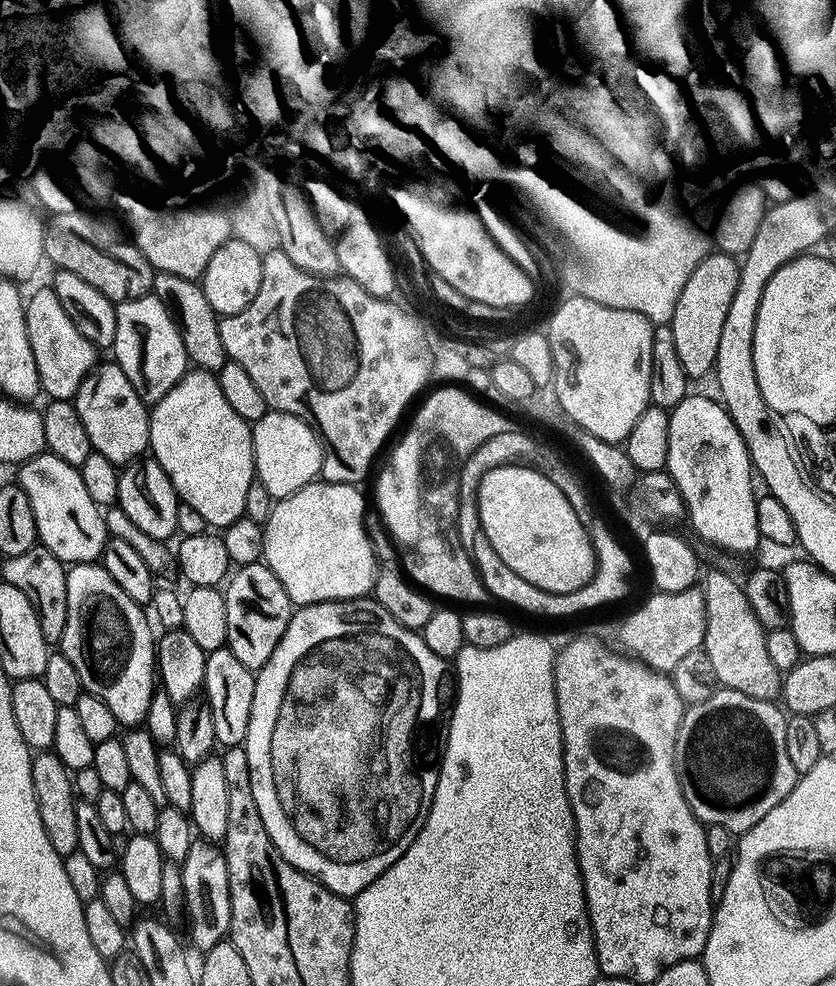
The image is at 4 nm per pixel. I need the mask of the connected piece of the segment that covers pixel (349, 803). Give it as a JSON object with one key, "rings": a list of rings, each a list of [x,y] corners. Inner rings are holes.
{"rings":[[[323,600],[322,602],[310,602],[301,608],[293,607],[289,611],[286,626],[282,630],[282,634],[278,638],[270,658],[266,658],[266,662],[260,667],[259,672],[255,673],[256,685],[254,686],[254,702],[252,703],[252,726],[248,729],[248,736],[245,738],[242,747],[246,758],[250,762],[250,782],[254,786],[254,806],[258,806],[258,818],[262,818],[262,826],[266,826],[266,834],[270,834],[270,842],[274,842],[278,854],[282,854],[282,858],[286,858],[286,862],[290,862],[290,866],[294,866],[299,872],[311,874],[320,883],[325,884],[330,891],[337,892],[339,896],[356,898],[359,897],[361,892],[365,892],[371,884],[378,882],[378,878],[386,875],[407,854],[410,846],[414,846],[414,842],[422,834],[422,830],[426,830],[426,822],[430,822],[430,814],[434,810],[434,802],[438,798],[438,786],[442,778],[444,759],[448,753],[448,730],[450,724],[446,719],[446,708],[444,712],[444,700],[440,697],[440,683],[444,680],[446,661],[438,658],[438,654],[434,654],[426,647],[426,642],[422,642],[417,629],[406,626],[406,622],[398,622],[398,618],[394,618],[394,614],[390,614],[390,610],[386,610],[375,602],[367,602],[368,604],[352,603],[356,602]]]}

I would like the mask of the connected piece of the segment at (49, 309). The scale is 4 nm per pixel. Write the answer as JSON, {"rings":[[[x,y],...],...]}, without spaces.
{"rings":[[[51,287],[40,288],[32,297],[27,297],[24,306],[24,321],[28,331],[28,341],[32,351],[31,363],[34,376],[40,379],[48,400],[72,400],[82,382],[104,360],[105,349],[94,345],[74,326],[74,322],[62,310]]]}

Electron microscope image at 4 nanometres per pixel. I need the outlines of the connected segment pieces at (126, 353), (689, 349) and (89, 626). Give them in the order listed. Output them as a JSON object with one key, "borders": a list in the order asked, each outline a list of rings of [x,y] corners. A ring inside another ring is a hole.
{"borders":[[[[147,303],[129,304],[115,313],[116,360],[118,371],[130,382],[130,390],[138,394],[141,401],[156,402],[163,397],[186,367],[186,356],[178,339],[178,329],[169,313],[155,312]],[[181,352],[181,353],[180,353]],[[185,360],[185,361],[184,361]]],[[[713,250],[698,262],[698,266],[694,266],[686,286],[682,286],[682,295],[678,298],[678,306],[674,306],[670,327],[674,342],[678,342],[678,358],[682,358],[682,366],[690,374],[713,367],[718,334],[722,334],[722,322],[726,322],[726,310],[730,310],[730,302],[734,302],[734,290],[738,290],[739,281],[737,261]]],[[[99,563],[74,564],[67,573],[68,613],[59,651],[77,671],[81,689],[94,694],[94,698],[106,706],[121,737],[147,731],[156,691],[162,687],[154,628],[140,613],[143,611],[129,603],[124,593],[102,575]]]]}

